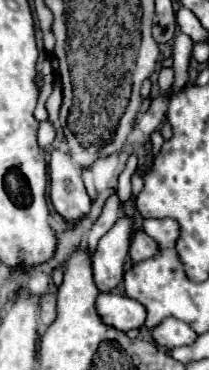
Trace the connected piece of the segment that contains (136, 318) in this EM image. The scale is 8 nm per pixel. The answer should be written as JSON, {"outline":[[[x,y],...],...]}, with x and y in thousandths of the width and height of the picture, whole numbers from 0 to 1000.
{"outline":[[[478,792],[459,814],[459,841],[478,862],[565,889],[565,895],[622,895],[689,878],[699,835],[622,803],[565,797],[565,792]]]}

